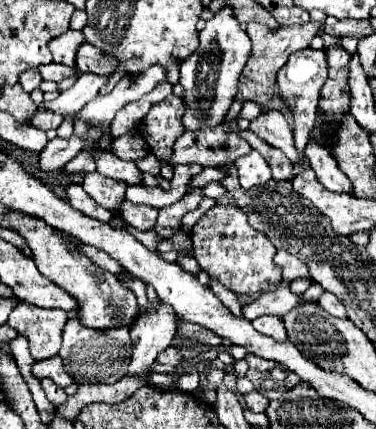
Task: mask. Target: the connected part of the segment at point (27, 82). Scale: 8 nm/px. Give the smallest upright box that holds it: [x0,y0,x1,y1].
[19,70,41,92]

